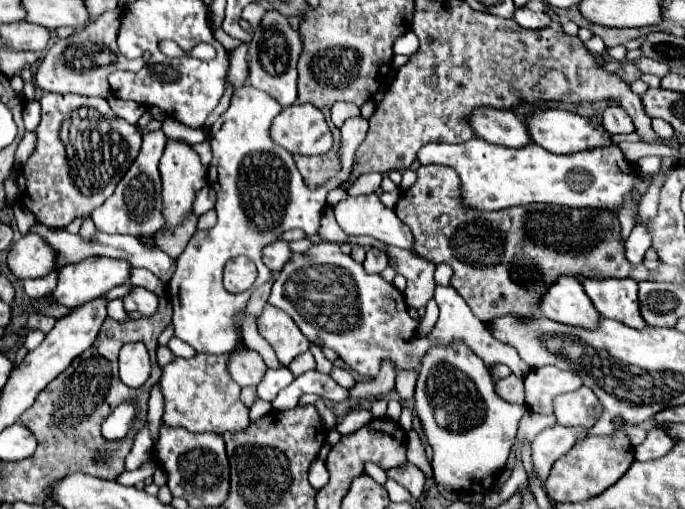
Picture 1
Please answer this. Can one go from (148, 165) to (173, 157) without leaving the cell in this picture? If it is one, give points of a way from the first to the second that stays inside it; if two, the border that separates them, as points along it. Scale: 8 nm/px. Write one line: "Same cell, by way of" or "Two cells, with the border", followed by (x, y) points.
Two cells, with the border (161, 230), (164, 224), (164, 216), (162, 215), (162, 182), (159, 164), (169, 140)

